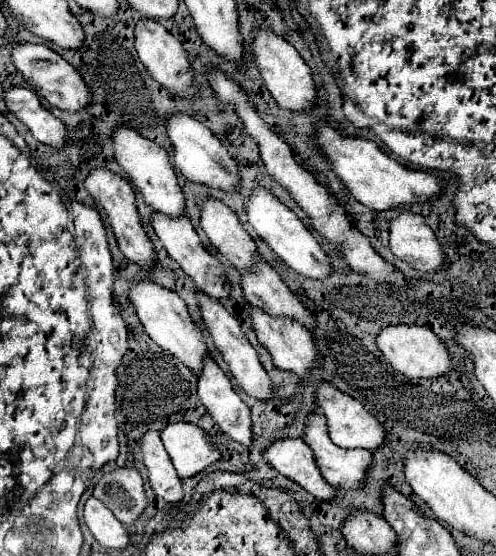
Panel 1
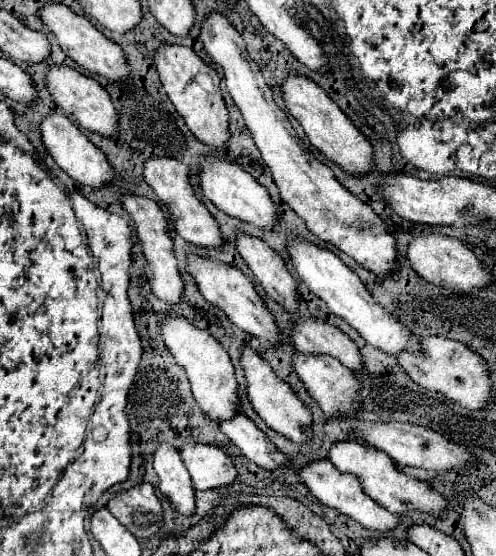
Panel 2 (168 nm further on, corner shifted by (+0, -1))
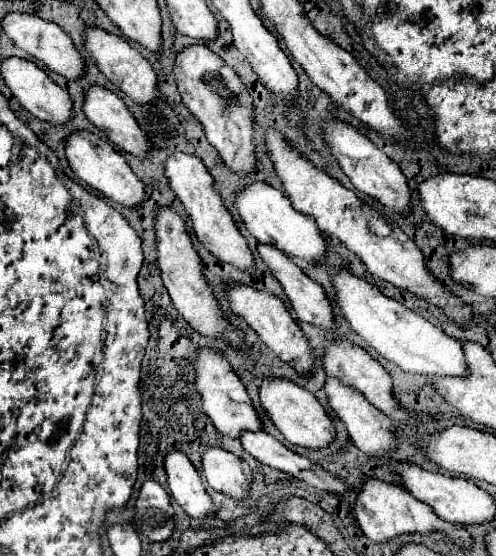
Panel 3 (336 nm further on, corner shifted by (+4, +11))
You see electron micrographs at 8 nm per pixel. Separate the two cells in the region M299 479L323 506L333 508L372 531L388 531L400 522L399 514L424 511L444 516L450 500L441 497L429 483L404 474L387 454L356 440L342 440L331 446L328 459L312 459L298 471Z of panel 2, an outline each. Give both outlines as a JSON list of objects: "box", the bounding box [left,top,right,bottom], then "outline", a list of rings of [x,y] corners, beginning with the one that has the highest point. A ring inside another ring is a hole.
[{"box":[327,440,451,518],"outline":[[[356,440],[334,442],[329,450],[327,460],[343,474],[354,475],[366,496],[392,514],[424,511],[434,517],[443,518],[445,509],[451,504],[450,500],[441,497],[429,483],[417,477],[408,476],[397,469],[397,465],[390,460],[387,454],[374,447],[359,444]]]},{"box":[298,459,400,532],"outline":[[[312,459],[304,469],[298,471],[298,474],[305,488],[307,488],[323,506],[333,508],[340,512],[340,514],[353,518],[353,520],[372,531],[379,530],[385,532],[394,529],[400,522],[398,515],[386,511],[382,506],[379,506],[377,502],[374,502],[369,496],[366,496],[354,475],[343,474],[336,470],[333,464],[327,459]]]}]

